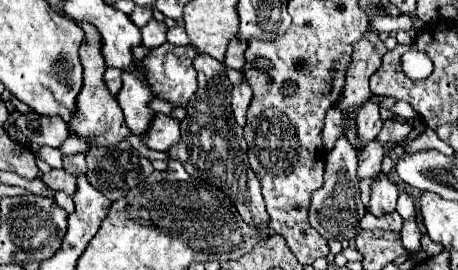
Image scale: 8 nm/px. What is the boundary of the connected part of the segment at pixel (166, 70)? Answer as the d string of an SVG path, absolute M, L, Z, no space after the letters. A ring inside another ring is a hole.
M163 43L153 49L145 59L147 73L151 73L151 89L155 97L167 99L179 107L185 107L191 95L197 91L195 69L191 65L195 47L177 47Z

